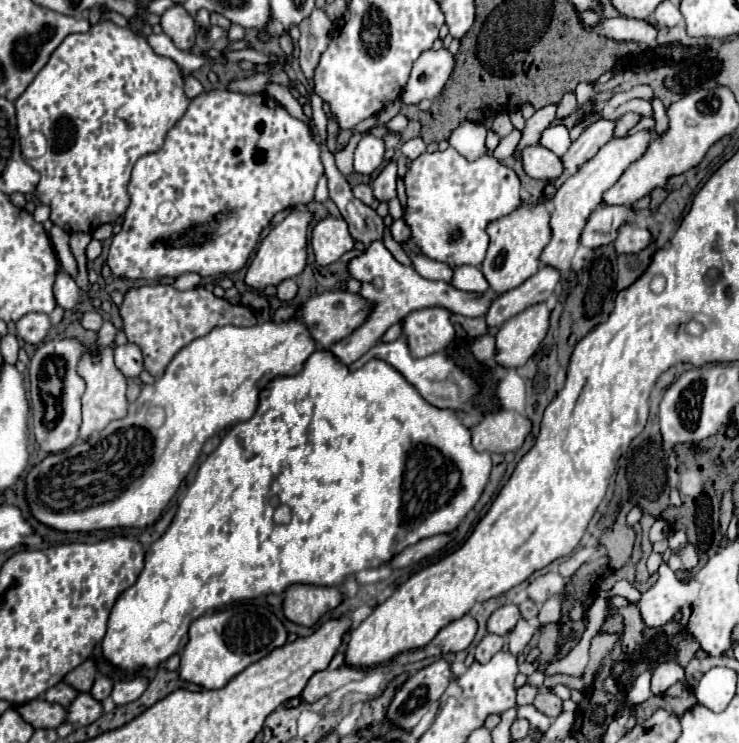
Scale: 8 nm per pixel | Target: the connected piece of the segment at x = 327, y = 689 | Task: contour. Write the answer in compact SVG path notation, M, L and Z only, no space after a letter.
M342 644L336 652L336 656L332 658L332 662L328 664L328 668L316 672L306 688L302 690L302 698L304 702L316 702L324 696L328 696L330 692L334 692L336 688L352 682L352 680L362 680L368 672L362 672L362 670L354 670L350 666L344 664L344 652L346 652L346 644Z

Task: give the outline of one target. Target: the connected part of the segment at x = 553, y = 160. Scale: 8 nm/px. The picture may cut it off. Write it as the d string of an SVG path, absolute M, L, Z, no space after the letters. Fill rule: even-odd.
M544 146L524 148L522 150L522 164L524 164L524 170L528 176L540 178L540 180L556 180L564 172L562 160Z

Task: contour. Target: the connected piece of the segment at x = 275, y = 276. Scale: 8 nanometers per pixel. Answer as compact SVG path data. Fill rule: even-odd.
M294 210L270 230L270 234L260 242L258 252L256 252L256 256L250 262L250 268L246 272L246 284L248 286L252 286L256 290L266 288L268 284L278 286L282 280L294 278L294 276L298 276L304 270L304 266L306 266L308 226L312 222L312 216L314 214L308 212L308 210Z

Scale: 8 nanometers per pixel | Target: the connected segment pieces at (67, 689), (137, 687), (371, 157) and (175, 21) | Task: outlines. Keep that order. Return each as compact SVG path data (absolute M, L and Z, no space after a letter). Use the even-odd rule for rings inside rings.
M62 680L62 682L58 682L54 688L50 688L50 690L44 694L44 698L46 698L48 702L56 702L56 704L68 706L78 694L80 694L78 690L74 690L72 686L68 686L68 684Z
M132 678L132 680L120 680L114 684L112 700L114 704L128 704L142 696L142 692L148 688L148 678Z
M372 134L364 136L354 152L354 172L358 174L374 174L384 160L384 140Z
M176 4L162 14L162 30L166 36L172 38L176 48L184 52L188 52L196 40L194 20L190 20L190 14L188 10L184 10L182 4Z

